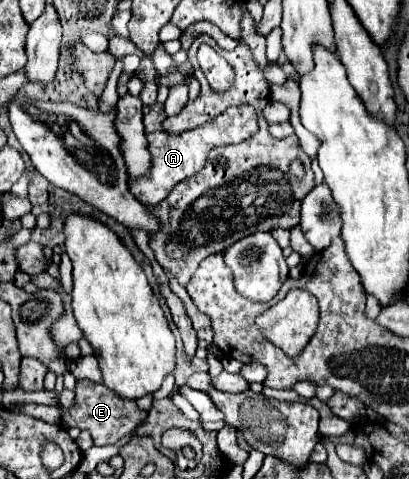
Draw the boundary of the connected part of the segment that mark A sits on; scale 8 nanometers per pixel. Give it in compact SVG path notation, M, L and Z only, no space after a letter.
M155 103L147 107L149 109L143 109L143 123L145 123L145 135L149 139L149 149L153 151L153 171L145 175L145 179L135 179L133 183L129 183L133 195L145 205L157 205L159 199L163 199L165 193L169 193L179 183L179 179L185 179L197 173L203 167L211 147L241 143L257 131L257 115L253 107L241 105L241 107L229 107L229 111L221 113L217 119L213 119L213 123L207 123L205 127L187 131L179 137L169 137L165 135L165 131L161 131L161 121L165 119L163 103Z

